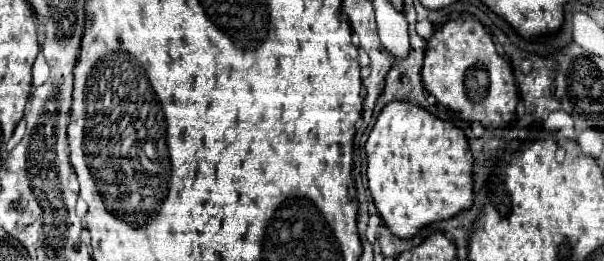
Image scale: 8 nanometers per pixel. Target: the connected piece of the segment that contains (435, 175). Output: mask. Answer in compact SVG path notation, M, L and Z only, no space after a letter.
M388 103L368 141L368 189L382 223L400 239L416 237L424 227L456 217L474 203L474 157L462 129L406 103Z

